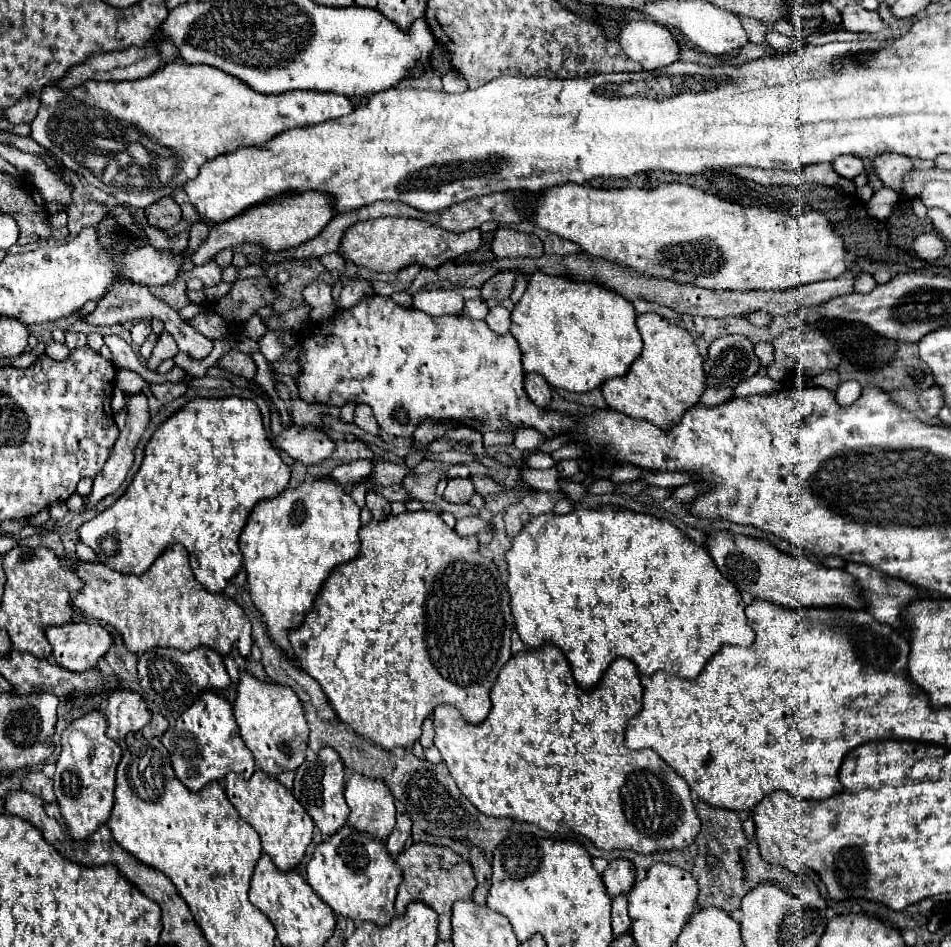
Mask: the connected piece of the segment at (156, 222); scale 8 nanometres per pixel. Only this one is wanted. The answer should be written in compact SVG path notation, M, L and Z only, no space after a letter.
M161 198L159 202L145 208L145 218L159 230L171 230L181 220L181 208L173 198Z

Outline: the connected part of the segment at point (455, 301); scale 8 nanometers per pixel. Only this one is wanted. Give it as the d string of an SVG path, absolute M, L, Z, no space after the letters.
M421 290L413 294L413 308L419 308L431 316L461 314L463 304L463 296L457 290Z

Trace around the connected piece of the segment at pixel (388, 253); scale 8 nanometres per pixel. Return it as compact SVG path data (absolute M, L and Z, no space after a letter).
M375 218L357 222L351 226L343 240L341 248L349 260L353 260L357 266L365 266L373 272L399 272L407 264L419 264L423 268L437 268L445 264L447 260L455 260L461 254L473 252L479 248L479 230L469 232L447 232L443 228L437 228L423 220L411 220L411 218Z

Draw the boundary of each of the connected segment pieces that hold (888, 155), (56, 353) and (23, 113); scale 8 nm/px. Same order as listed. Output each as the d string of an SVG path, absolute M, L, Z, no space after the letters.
M885 152L885 154L877 156L873 160L873 166L875 166L875 174L879 176L879 180L885 186L891 186L895 190L901 190L905 172L909 172L913 168L911 160L907 156L901 156L895 152Z
M51 340L51 342L47 344L47 348L45 348L45 354L47 354L49 358L53 358L53 360L65 360L71 352L69 352L69 348L67 348L65 344L59 344L59 342Z
M27 94L27 98L21 98L15 106L3 110L3 114L11 124L21 124L21 122L29 124L29 122L35 120L39 106L41 106L39 98L35 94Z

